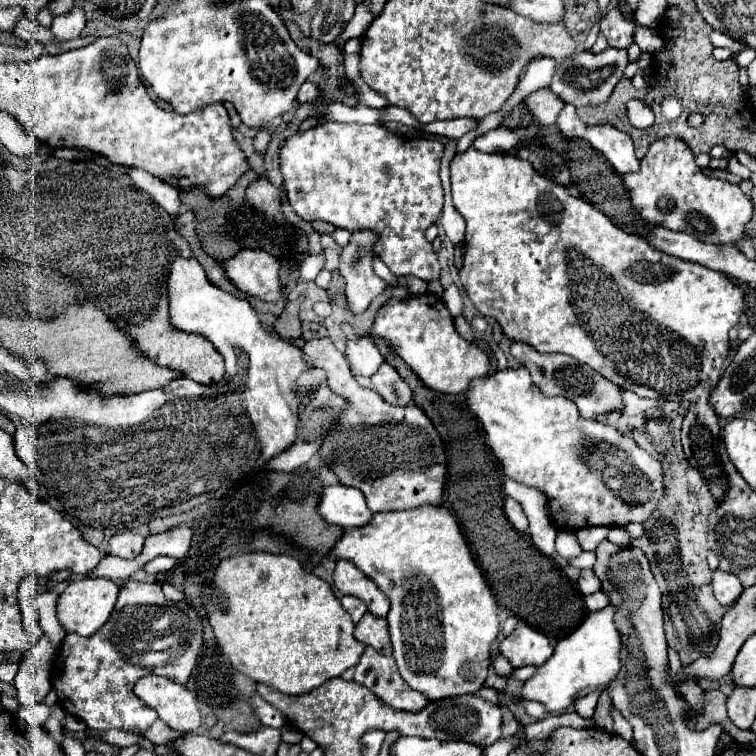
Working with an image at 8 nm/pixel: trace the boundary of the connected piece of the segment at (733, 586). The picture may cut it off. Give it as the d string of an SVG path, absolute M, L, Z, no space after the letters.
M715 570L713 572L713 592L715 592L715 598L723 606L731 606L741 596L743 586L741 586L741 582L739 582L739 578L735 574Z

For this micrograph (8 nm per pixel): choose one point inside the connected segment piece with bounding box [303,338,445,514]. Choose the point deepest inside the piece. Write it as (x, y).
(393, 454)

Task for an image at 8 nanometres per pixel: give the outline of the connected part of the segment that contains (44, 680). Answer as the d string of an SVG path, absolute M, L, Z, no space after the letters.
M41 638L35 648L27 652L27 658L19 666L19 672L15 676L15 688L17 688L17 700L21 706L35 706L41 704L51 690L49 680L49 660L51 660L51 644Z

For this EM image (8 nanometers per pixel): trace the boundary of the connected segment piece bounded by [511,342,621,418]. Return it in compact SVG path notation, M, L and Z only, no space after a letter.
M513 342L511 344L511 356L525 366L533 382L541 388L545 396L565 396L571 402L577 404L583 418L595 418L597 414L607 414L611 410L621 410L621 388L613 382L605 380L599 372L589 368L587 364L581 364L579 360L573 360L565 354L539 354L535 348L531 348L525 342Z

